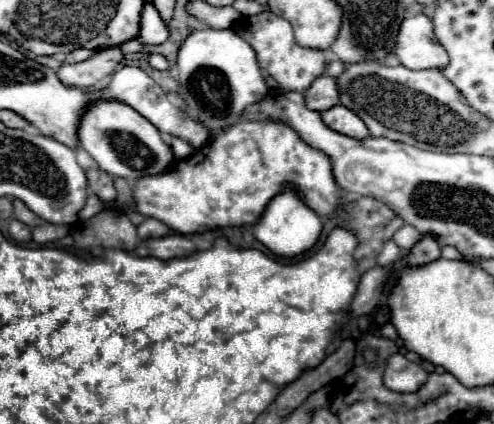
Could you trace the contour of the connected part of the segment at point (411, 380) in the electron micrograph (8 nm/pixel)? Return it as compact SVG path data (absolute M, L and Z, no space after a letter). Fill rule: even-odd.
M393 354L387 362L383 382L393 392L417 392L427 382L427 376L419 364L409 362L403 354Z

